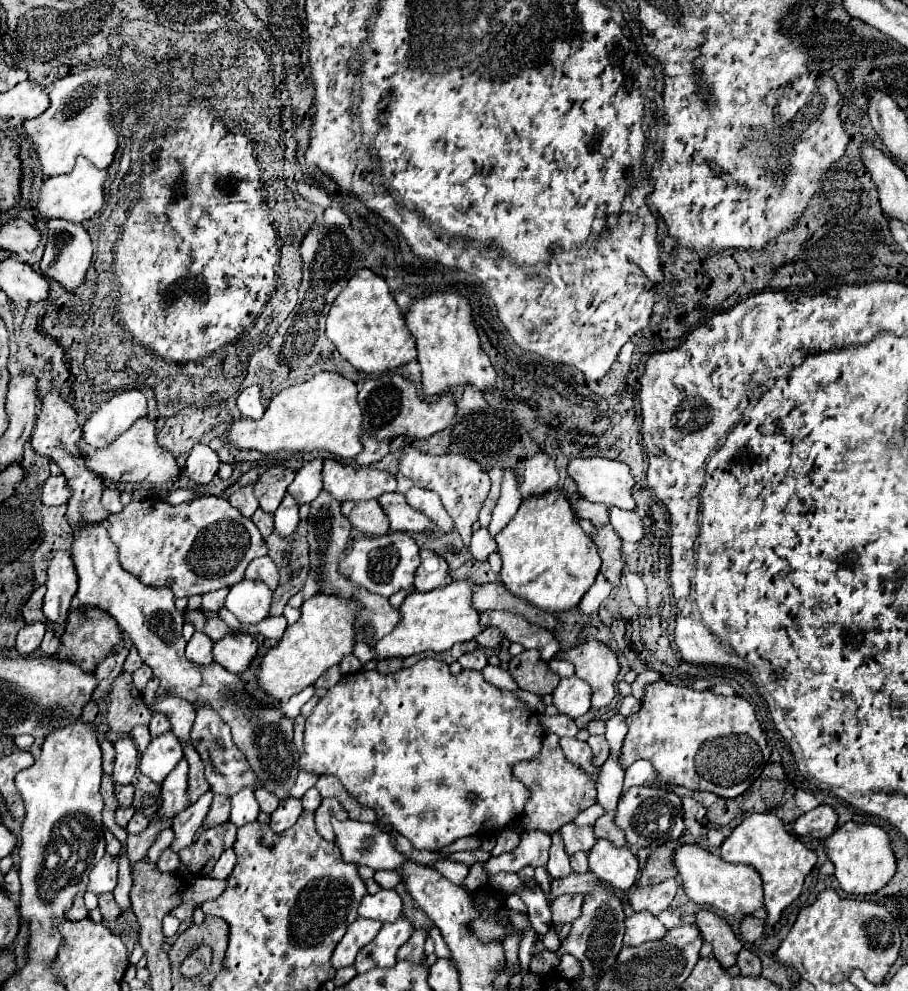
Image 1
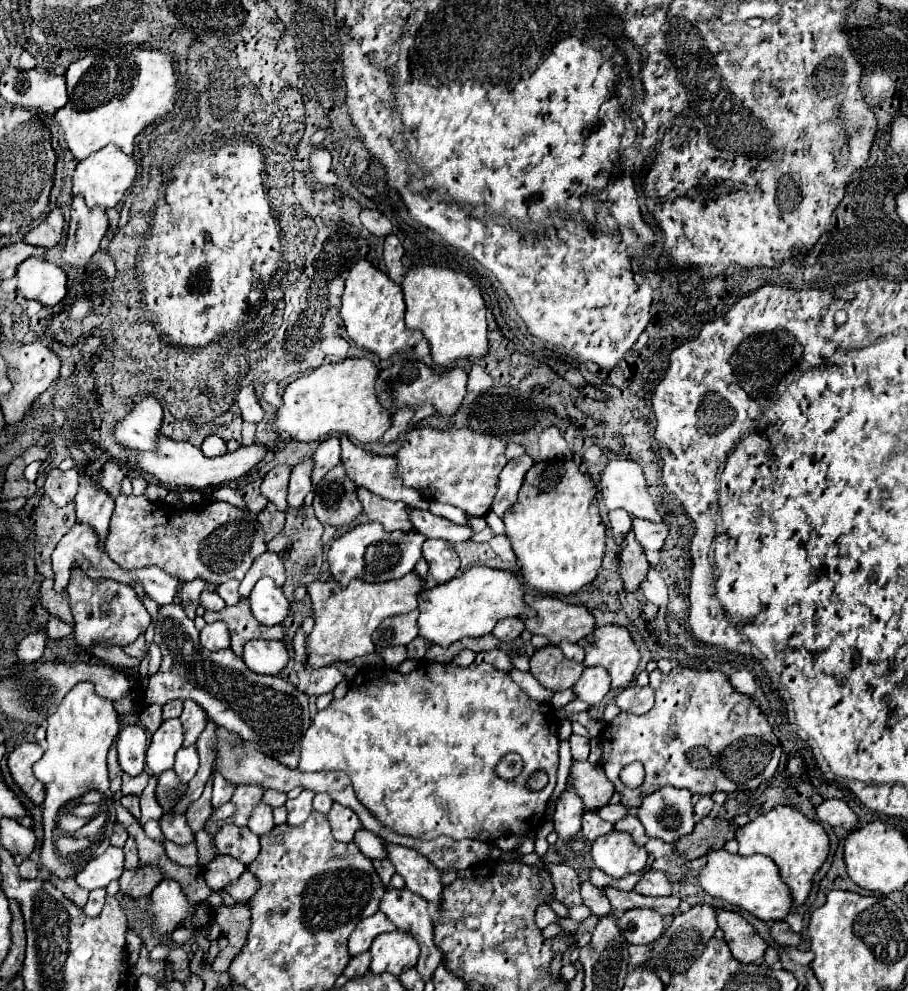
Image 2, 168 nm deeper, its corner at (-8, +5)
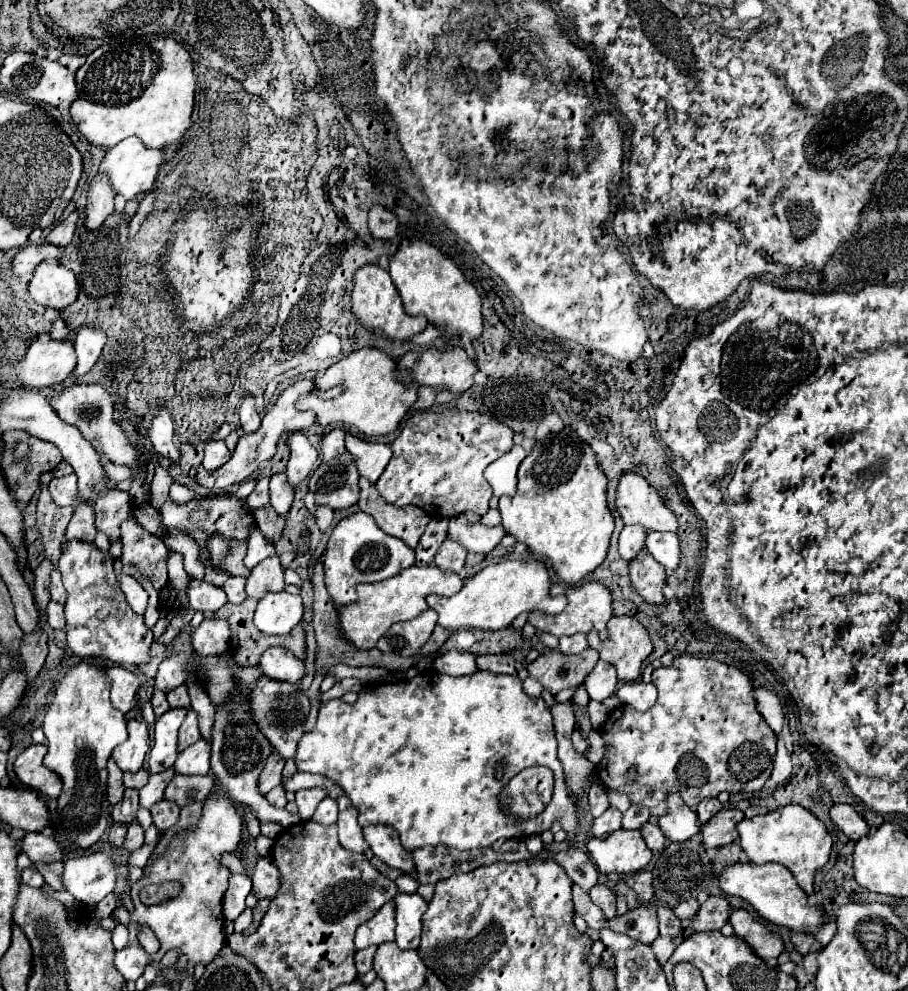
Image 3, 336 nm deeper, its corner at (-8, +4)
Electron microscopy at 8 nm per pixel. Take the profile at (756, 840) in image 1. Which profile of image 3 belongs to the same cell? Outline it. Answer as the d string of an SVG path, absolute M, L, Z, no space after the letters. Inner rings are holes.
M785 805L785 807L779 807L779 809L775 809L775 811L771 811L771 813L767 813L767 815L757 815L757 817L753 817L753 819L743 819L743 821L741 821L739 825L737 825L737 831L739 831L741 849L743 849L745 853L747 853L747 857L749 857L749 861L751 861L751 863L767 863L767 861L773 861L773 863L781 863L783 867L787 867L787 869L789 869L789 871L793 873L794 877L795 875L797 875L797 873L813 873L813 893L814 893L815 871L817 871L817 869L821 869L821 867L823 867L823 865L827 863L827 859L829 859L829 853L831 853L831 835L829 835L829 831L827 831L827 827L825 827L825 825L823 825L821 821L817 821L817 817L813 817L813 813L809 813L809 811L807 811L807 809L803 809L801 805Z

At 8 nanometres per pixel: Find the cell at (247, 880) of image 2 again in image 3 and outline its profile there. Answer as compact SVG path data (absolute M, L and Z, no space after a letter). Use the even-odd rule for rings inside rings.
M259 857L253 871L253 889L251 893L257 899L271 899L279 889L279 873L269 857Z

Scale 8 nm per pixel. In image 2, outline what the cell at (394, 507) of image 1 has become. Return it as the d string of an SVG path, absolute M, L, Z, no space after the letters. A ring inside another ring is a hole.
M409 510L409 518L413 520L413 526L417 532L421 532L425 538L441 538L453 544L467 542L473 536L473 530L469 526L455 524L451 520L445 520L441 516L431 514L429 510Z

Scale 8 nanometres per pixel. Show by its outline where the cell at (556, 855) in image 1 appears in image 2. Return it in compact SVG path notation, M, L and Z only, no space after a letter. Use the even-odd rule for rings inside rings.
M567 782L565 792L559 794L555 816L553 816L555 832L559 834L559 838L563 838L565 842L571 842L573 838L577 838L581 832L583 814L585 814L583 800L581 800L581 796L577 796L577 792L573 792L571 782Z

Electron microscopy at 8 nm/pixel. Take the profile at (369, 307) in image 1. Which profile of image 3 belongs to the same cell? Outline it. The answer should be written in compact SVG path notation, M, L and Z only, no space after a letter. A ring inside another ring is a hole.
M363 265L355 271L353 277L353 315L357 323L369 331L369 333L381 333L385 339L399 339L399 341L409 341L413 335L419 335L427 325L425 317L409 317L403 311L403 301L385 269L379 265Z

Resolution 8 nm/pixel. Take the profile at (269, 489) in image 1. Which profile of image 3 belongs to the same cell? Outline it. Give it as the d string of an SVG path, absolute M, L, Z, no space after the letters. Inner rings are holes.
M277 473L277 475L271 477L269 495L271 495L271 507L279 515L287 515L289 507L293 503L293 487L287 485L287 475L285 473Z

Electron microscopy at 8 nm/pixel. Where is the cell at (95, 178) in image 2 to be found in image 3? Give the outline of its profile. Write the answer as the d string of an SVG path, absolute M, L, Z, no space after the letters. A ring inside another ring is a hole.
M129 137L107 149L99 165L99 173L107 175L109 185L117 195L133 199L135 195L151 189L161 163L161 151L147 149L137 137Z

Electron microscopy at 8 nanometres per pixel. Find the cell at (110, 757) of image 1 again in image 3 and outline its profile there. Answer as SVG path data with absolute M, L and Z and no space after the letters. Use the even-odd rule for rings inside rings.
M113 759L107 761L107 771L109 771L109 781L107 781L107 799L111 805L121 801L125 785L123 785L123 771L117 767Z

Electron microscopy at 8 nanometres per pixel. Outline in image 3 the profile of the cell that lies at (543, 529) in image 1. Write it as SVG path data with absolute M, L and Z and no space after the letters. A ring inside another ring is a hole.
M563 429L561 433L535 443L533 453L523 459L517 477L519 487L515 497L499 499L499 511L503 517L505 531L511 533L519 543L525 543L531 553L541 555L541 559L547 559L553 565L557 577L565 583L573 585L585 575L593 573L607 557L607 547L613 533L613 515L607 507L605 497L607 477L601 471L591 447L579 441L579 437L571 429Z

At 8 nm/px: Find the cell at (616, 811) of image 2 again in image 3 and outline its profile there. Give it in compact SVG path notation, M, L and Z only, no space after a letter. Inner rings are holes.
M631 805L621 819L623 829L639 829L645 821L649 821L649 811L641 809L641 805Z

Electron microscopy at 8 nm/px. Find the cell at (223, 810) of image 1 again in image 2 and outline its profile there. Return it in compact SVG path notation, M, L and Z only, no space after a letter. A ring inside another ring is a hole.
M247 784L247 786L239 786L235 790L231 800L237 806L237 812L235 812L235 824L237 826L247 826L247 822L253 814L253 808L259 804L263 794L265 794L265 788L261 788L259 784Z

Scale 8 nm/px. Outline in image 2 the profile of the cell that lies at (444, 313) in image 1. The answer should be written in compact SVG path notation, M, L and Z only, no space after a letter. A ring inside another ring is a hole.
M413 266L407 270L401 282L401 290L405 296L405 324L407 328L417 328L423 332L431 346L431 356L439 366L453 366L459 358L481 358L487 354L487 322L485 322L485 302L481 290L475 282L461 272L441 266Z

